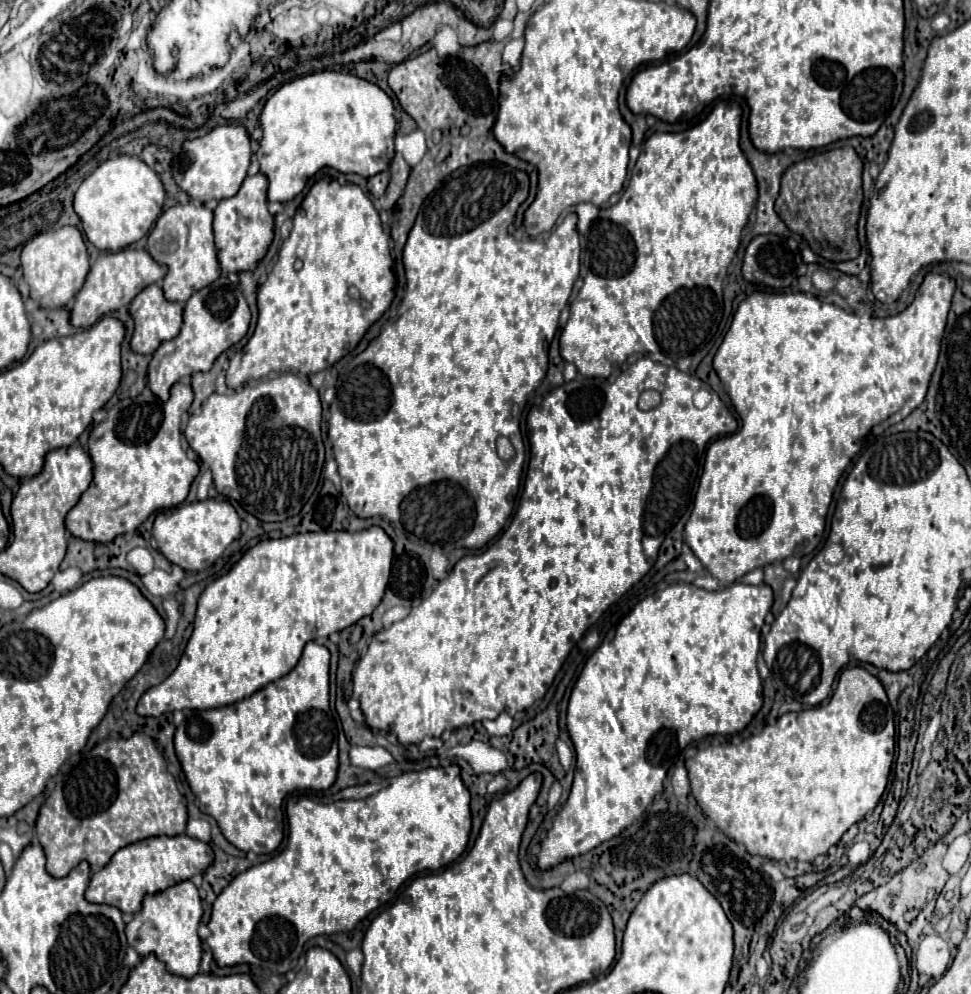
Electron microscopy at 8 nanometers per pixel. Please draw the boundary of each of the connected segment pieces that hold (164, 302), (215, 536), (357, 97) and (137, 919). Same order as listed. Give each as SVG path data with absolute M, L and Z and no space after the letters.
M157 284L137 294L129 312L135 320L131 348L139 354L153 354L161 342L173 340L183 324L183 304L167 300Z
M213 498L193 504L181 504L177 508L157 514L153 524L153 536L159 552L173 564L187 572L201 572L209 568L227 546L241 534L241 520L229 502L217 502Z
M323 70L301 76L285 86L281 86L265 104L261 112L263 140L259 152L255 154L261 172L269 178L269 200L289 202L303 192L307 180L315 176L321 168L335 168L343 174L359 174L371 178L385 172L395 156L395 106L393 100L377 86L350 73Z
M191 880L179 882L177 886L167 888L165 892L159 892L155 896L145 896L143 908L139 914L133 916L133 920L127 924L127 942L131 948L137 950L141 958L155 954L161 962L165 962L167 970L171 974L193 978L199 972L201 962L201 940L197 936L197 928L203 916L203 906L199 892Z

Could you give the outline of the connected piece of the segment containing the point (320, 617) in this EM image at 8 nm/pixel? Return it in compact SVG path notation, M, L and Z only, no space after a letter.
M371 526L369 530L361 530L355 534L349 534L349 532L307 532L307 534L295 534L289 538L259 542L257 546L253 546L251 550L247 550L243 554L243 558L229 570L229 574L217 578L215 582L211 582L205 588L205 592L201 594L199 604L197 604L195 630L187 642L187 648L179 660L179 666L175 668L175 672L167 680L163 680L159 686L149 688L141 696L141 700L137 704L137 714L139 716L161 716L165 712L175 712L175 710L211 710L211 708L229 706L233 702L239 702L239 700L253 696L257 690L263 690L267 684L289 674L293 670L293 666L299 662L301 652L303 652L307 642L317 640L317 638L329 638L333 632L341 632L341 630L357 624L361 618L371 616L373 610L383 600L387 582L389 582L389 574L391 574L391 564L393 564L393 540L379 526Z

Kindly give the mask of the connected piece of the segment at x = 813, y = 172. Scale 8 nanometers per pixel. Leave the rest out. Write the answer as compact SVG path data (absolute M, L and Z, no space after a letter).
M851 146L819 152L787 168L781 180L781 192L775 208L787 228L809 242L815 254L839 264L859 256L857 220L861 212L863 162Z

